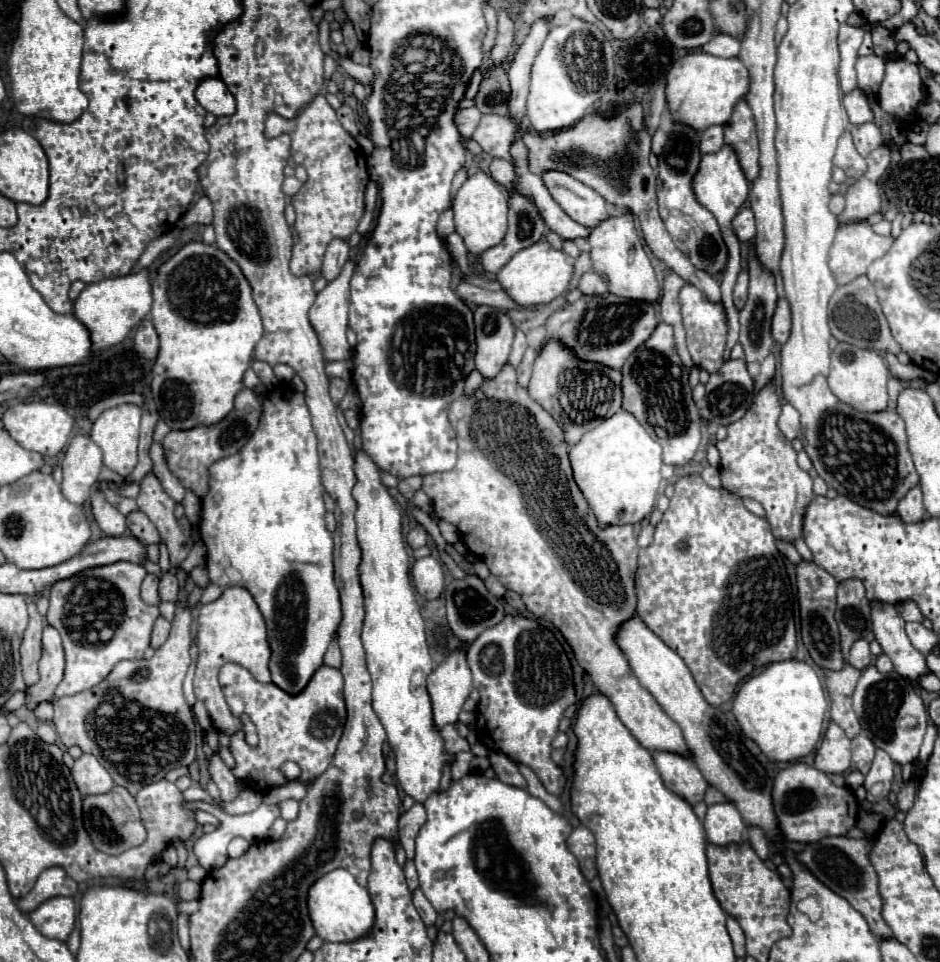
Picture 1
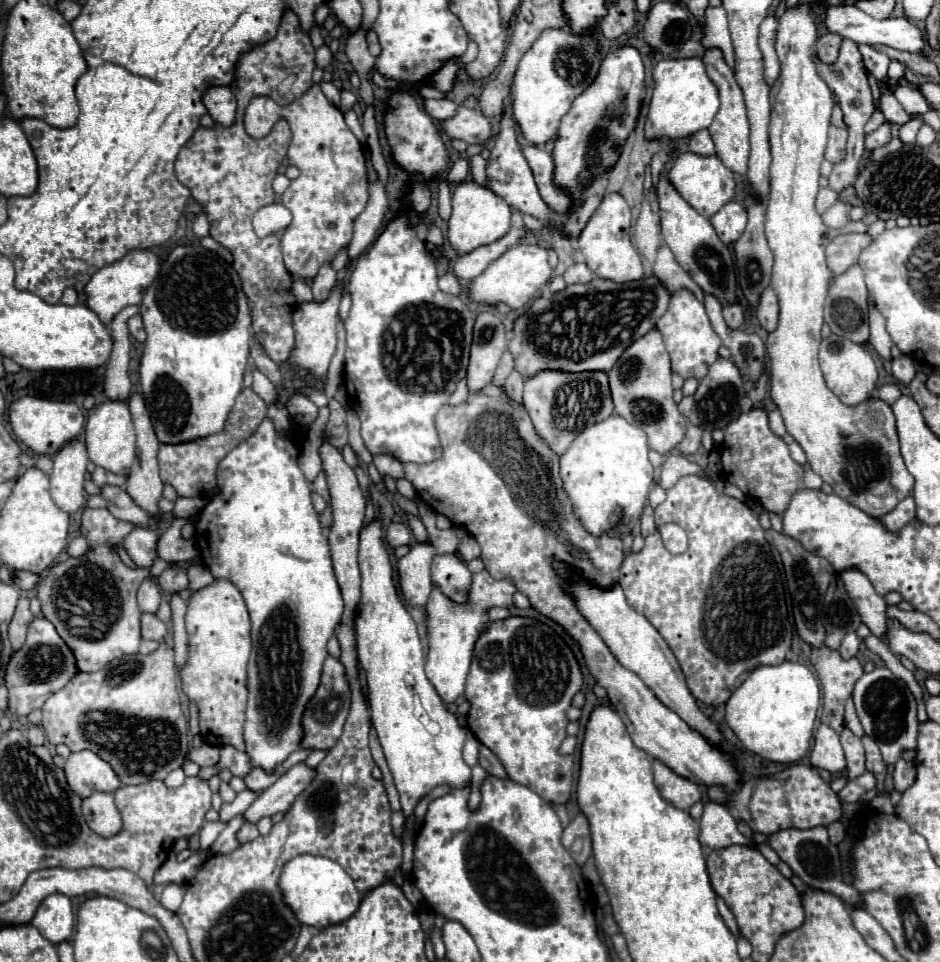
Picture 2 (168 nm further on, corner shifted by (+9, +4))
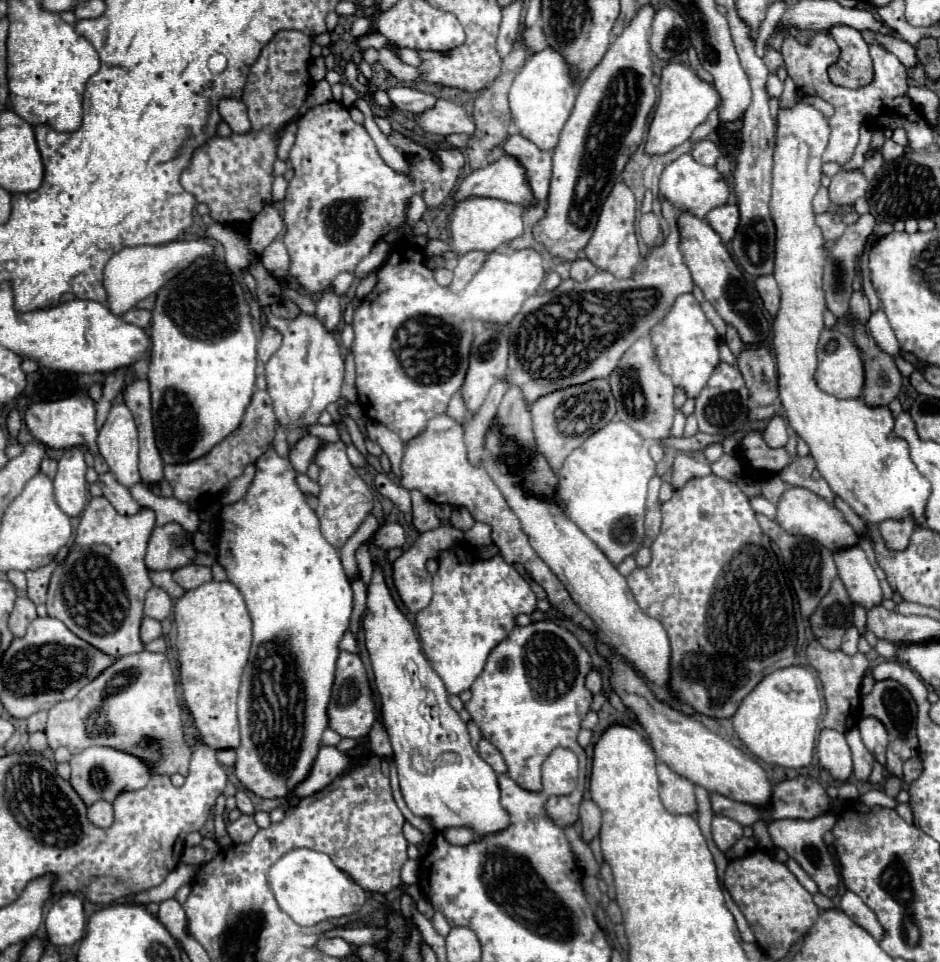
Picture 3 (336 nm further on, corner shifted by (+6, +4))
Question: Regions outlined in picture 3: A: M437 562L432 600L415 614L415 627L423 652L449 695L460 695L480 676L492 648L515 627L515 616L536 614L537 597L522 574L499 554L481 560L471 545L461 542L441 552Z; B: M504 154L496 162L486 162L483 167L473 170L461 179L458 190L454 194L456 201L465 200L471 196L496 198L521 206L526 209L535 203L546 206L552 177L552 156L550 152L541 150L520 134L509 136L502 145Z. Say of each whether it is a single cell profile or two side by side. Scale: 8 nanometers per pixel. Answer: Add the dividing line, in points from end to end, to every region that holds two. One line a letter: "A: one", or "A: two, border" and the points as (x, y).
A: one
B: two, border (504, 153), (513, 155), (526, 169), (527, 180), (535, 202)

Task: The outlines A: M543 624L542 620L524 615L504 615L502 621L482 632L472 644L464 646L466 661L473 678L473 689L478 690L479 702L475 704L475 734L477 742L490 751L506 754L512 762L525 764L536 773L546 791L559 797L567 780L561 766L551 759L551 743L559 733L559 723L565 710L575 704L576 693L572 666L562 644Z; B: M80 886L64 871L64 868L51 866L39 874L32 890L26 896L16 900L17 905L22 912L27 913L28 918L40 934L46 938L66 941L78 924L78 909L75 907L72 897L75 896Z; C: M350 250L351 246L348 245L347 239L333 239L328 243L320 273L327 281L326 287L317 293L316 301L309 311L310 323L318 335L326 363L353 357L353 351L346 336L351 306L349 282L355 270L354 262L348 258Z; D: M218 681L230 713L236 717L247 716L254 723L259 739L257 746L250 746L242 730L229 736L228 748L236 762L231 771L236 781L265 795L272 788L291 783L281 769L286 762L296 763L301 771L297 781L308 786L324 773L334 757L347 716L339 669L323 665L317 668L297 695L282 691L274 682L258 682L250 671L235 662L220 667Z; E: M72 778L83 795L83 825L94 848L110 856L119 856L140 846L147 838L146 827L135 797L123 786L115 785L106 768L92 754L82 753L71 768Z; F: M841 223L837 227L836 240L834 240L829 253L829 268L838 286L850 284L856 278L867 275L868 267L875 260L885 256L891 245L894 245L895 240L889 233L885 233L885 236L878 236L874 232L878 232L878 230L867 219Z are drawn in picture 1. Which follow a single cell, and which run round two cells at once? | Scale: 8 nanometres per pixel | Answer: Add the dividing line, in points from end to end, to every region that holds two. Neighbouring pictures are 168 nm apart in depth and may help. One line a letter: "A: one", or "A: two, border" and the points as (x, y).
A: one
B: two, border (71, 897), (55, 895), (42, 901), (27, 913)
C: two, border (348, 259), (343, 264), (339, 273), (327, 282)
D: one
E: two, border (114, 784), (108, 791), (88, 794), (83, 797)
F: one

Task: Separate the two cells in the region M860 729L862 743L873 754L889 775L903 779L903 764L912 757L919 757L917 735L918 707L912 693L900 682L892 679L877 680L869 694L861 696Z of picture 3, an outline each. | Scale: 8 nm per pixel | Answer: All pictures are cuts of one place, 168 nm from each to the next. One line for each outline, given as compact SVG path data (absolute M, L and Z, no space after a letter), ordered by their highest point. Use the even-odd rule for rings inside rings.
M892 679L877 680L869 694L861 696L861 717L879 720L888 734L885 754L885 771L903 779L903 764L912 757L919 757L917 735L918 707L912 693L900 682Z
M861 717L857 727L860 729L862 743L873 754L875 761L885 767L885 754L888 747L888 734L879 720Z

